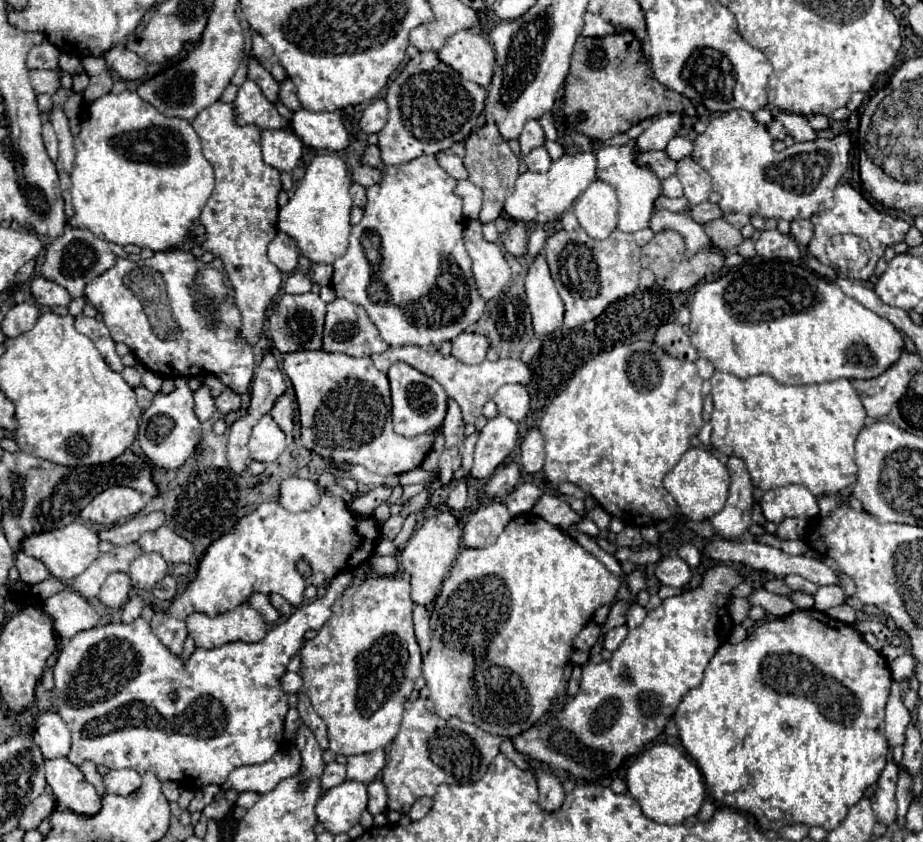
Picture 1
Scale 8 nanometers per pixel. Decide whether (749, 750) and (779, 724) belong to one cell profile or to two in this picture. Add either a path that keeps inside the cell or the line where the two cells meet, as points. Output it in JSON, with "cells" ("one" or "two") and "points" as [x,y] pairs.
{"cells":"one","points":[[748,747],[755,736]]}

